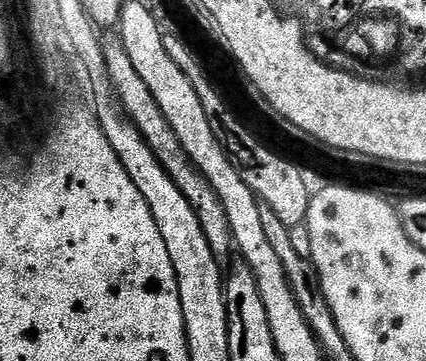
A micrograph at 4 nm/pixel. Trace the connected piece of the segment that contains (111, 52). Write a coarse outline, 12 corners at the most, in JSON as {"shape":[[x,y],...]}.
{"shape":[[118,35],[102,39],[109,78],[128,118],[177,182],[226,258],[225,206],[191,163]]}

